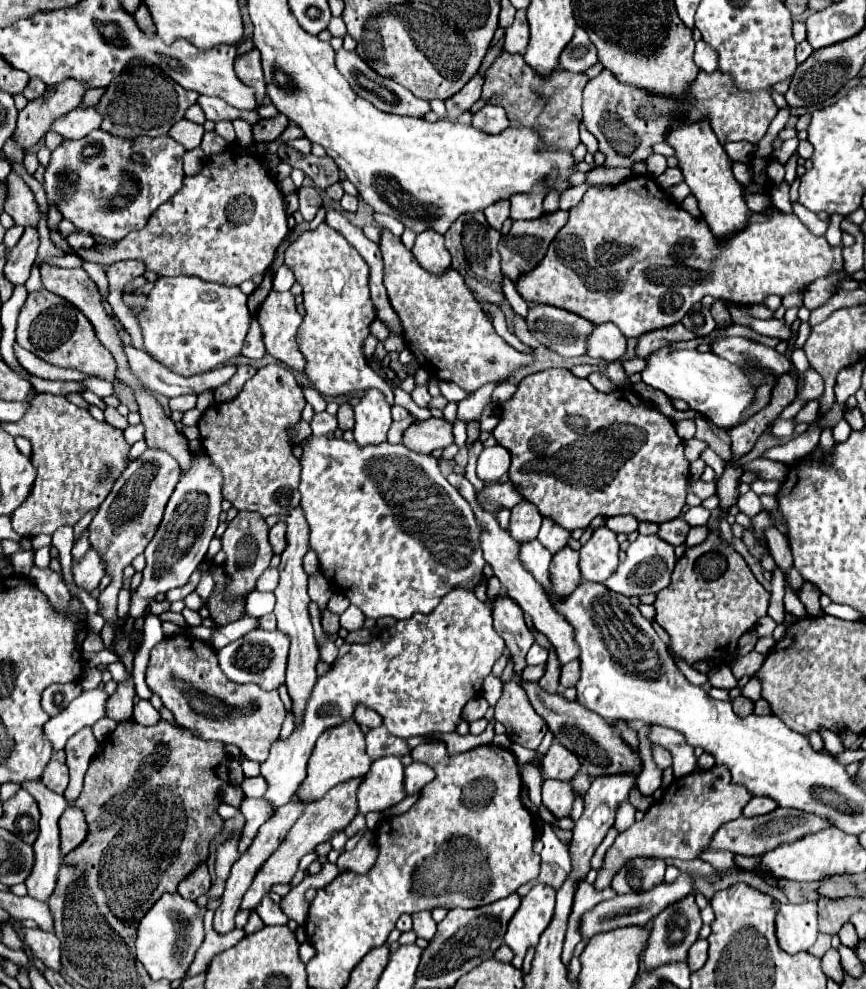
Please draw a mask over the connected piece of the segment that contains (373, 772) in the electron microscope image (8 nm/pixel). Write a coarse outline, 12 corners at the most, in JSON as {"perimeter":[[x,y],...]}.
{"perimeter":[[398,757],[370,765],[358,811],[384,811],[406,797]]}

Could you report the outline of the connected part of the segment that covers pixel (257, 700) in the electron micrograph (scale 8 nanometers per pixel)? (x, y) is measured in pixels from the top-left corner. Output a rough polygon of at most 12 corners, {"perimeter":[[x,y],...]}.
{"perimeter":[[190,633],[152,649],[146,683],[182,727],[268,759],[278,691],[228,681]]}

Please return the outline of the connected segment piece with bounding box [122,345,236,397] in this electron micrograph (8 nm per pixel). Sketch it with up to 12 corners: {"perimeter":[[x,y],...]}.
{"perimeter":[[122,345],[130,371],[150,391],[200,395],[236,373],[228,363],[202,375],[180,377],[134,345]]}

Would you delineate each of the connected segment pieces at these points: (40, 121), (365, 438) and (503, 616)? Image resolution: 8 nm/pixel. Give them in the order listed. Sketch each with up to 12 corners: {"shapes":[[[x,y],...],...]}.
{"shapes":[[[78,79],[50,85],[20,111],[14,140],[28,151],[82,103]],[[366,389],[353,408],[358,445],[386,441],[390,403]],[[510,597],[492,603],[494,629],[518,675],[534,643],[524,613]]]}

